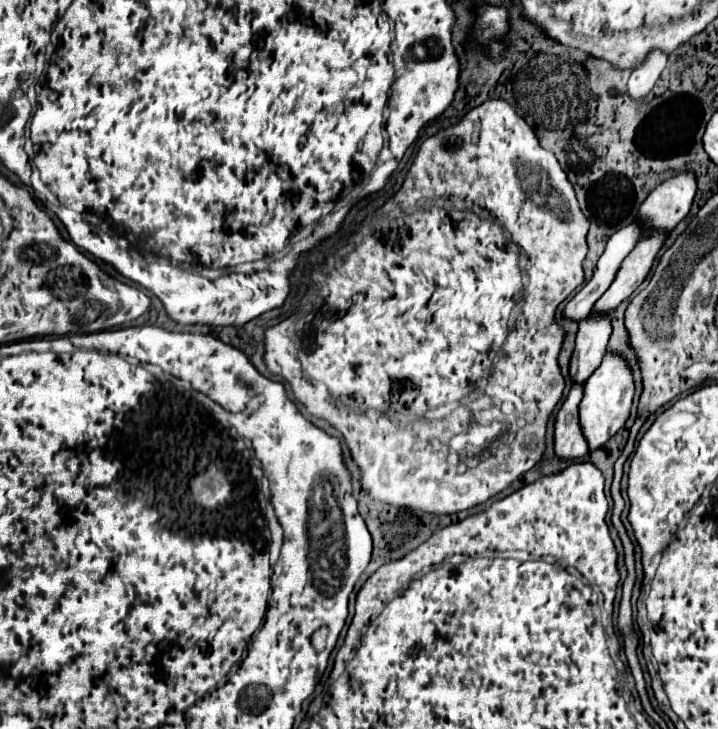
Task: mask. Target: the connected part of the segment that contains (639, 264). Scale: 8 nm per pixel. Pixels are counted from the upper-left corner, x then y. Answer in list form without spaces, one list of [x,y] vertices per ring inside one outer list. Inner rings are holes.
[[[653,233],[653,237],[647,237],[635,245],[635,249],[625,257],[621,269],[617,271],[611,287],[601,295],[601,301],[593,305],[593,315],[611,315],[615,307],[645,281],[665,237],[665,233]]]

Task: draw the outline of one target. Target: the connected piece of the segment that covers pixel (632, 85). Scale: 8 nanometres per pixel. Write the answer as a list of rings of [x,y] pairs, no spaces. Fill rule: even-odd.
[[[661,51],[649,53],[649,59],[641,67],[637,67],[629,77],[629,97],[633,101],[643,101],[655,87],[655,81],[659,79],[665,65],[667,59]]]

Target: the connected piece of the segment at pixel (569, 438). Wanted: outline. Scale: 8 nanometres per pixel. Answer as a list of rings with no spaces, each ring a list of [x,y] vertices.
[[[573,385],[561,409],[555,415],[555,433],[553,433],[553,449],[555,457],[563,461],[575,461],[587,455],[587,443],[577,423],[579,419],[579,401],[583,397],[583,385]]]

